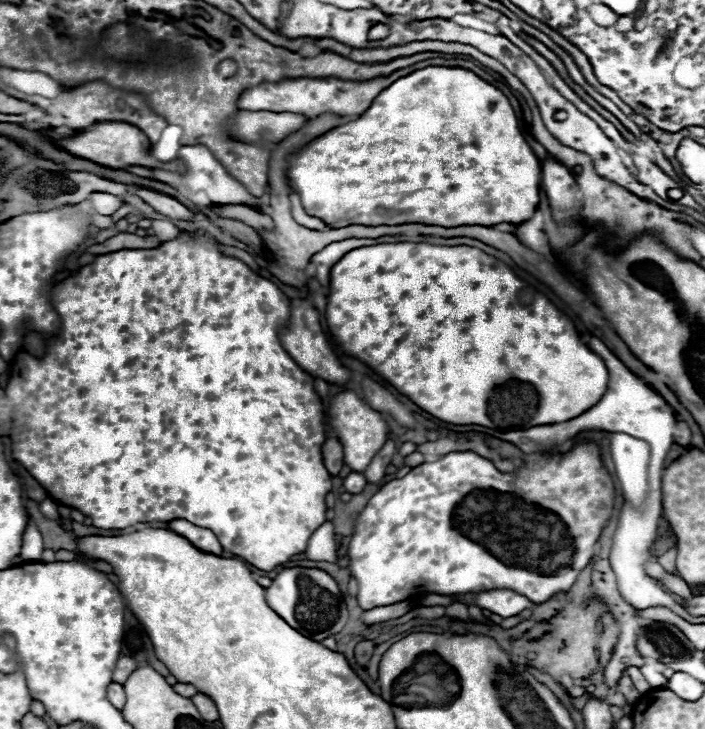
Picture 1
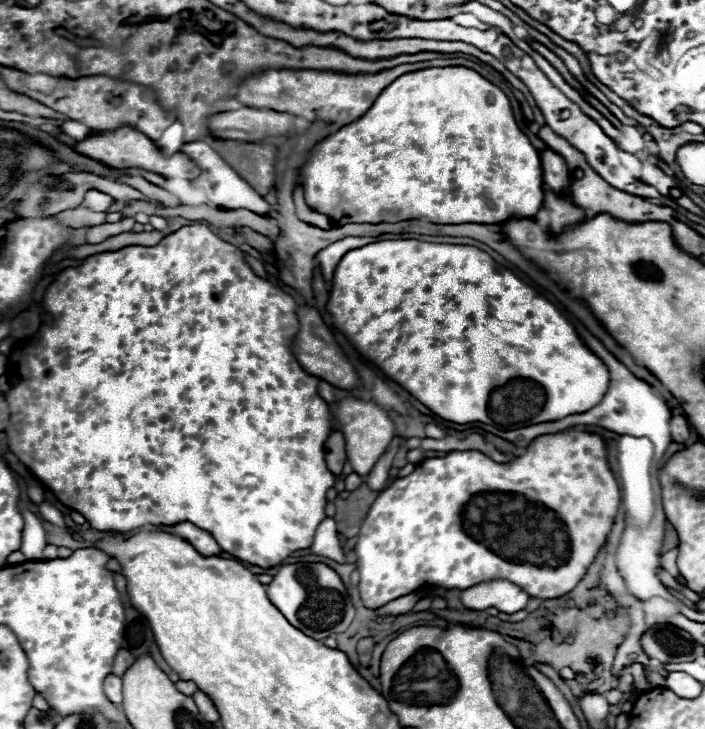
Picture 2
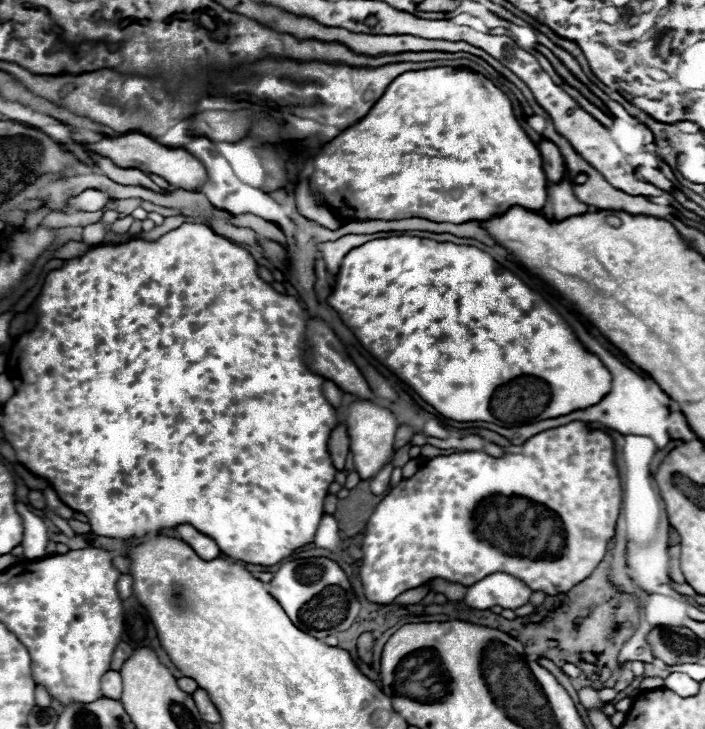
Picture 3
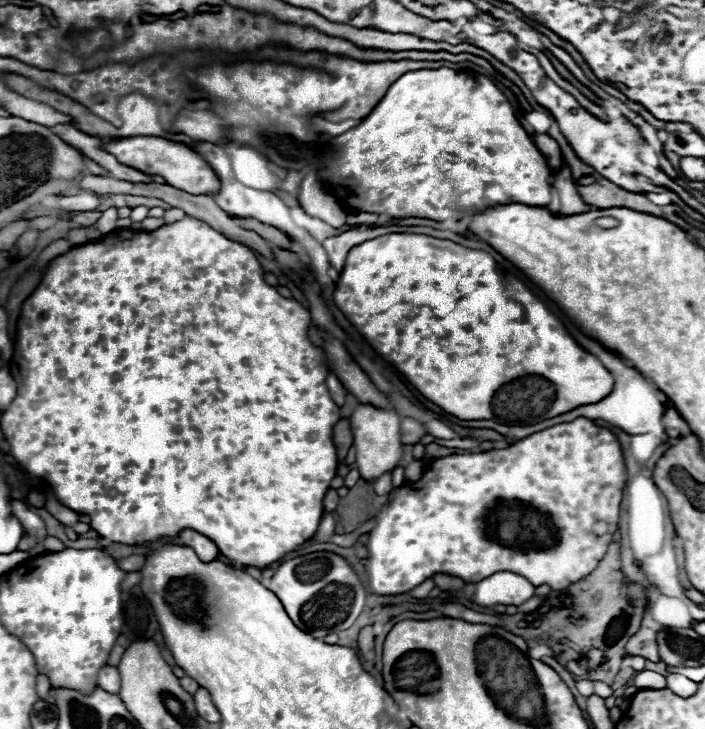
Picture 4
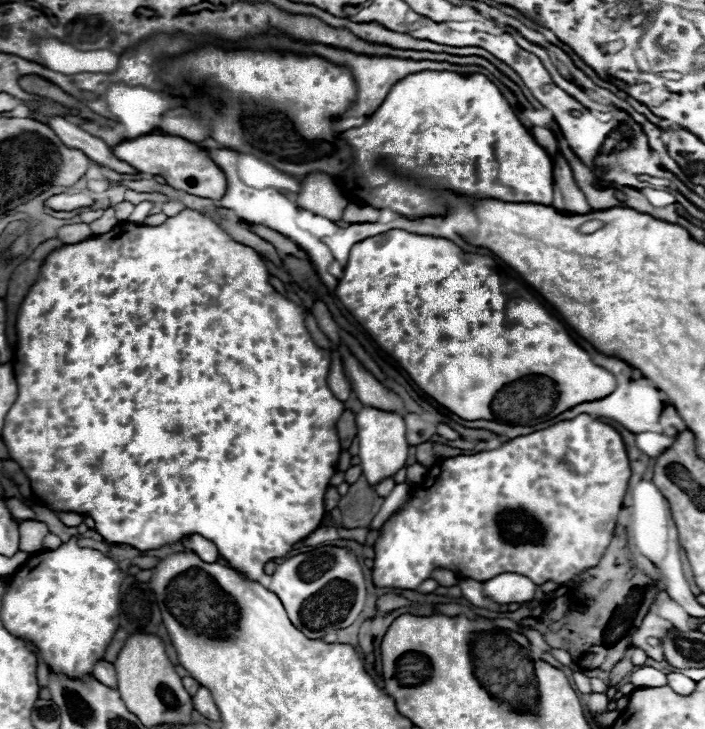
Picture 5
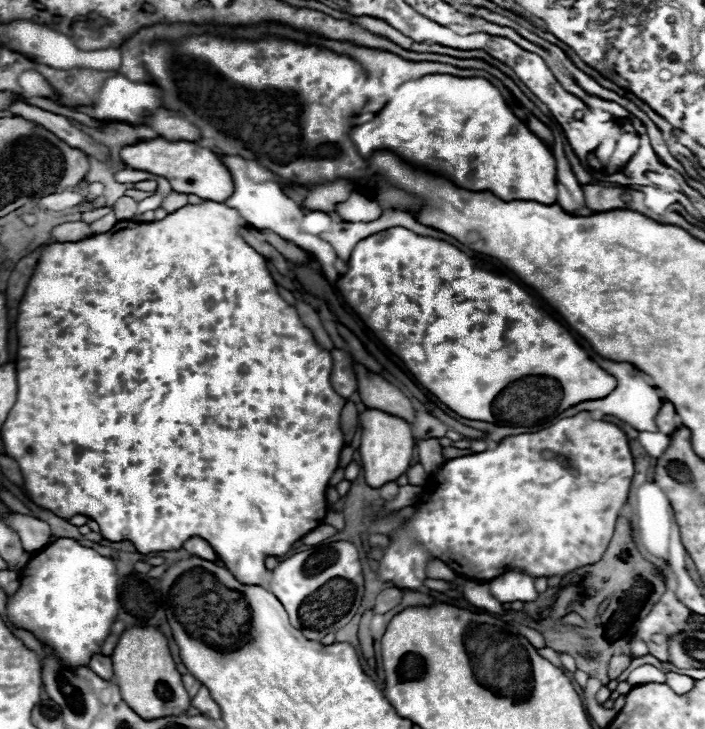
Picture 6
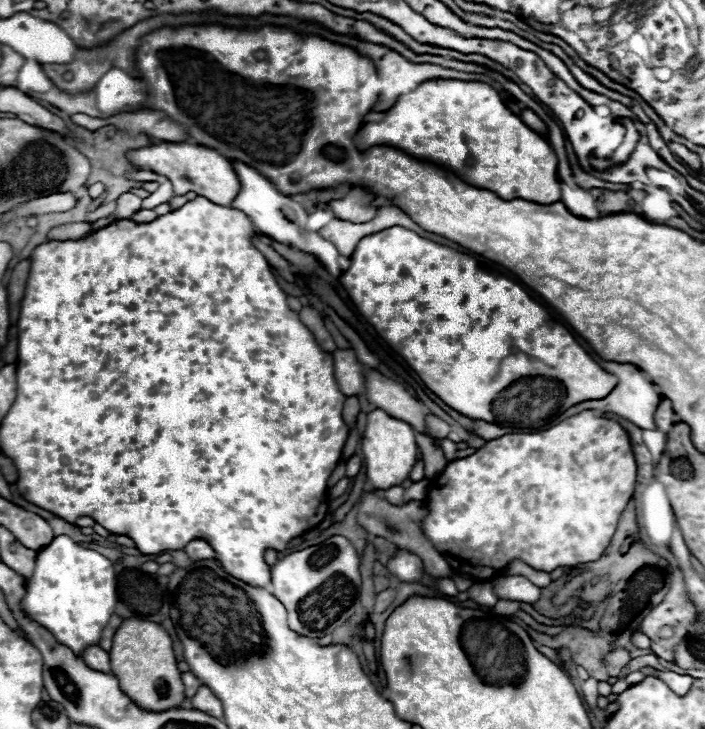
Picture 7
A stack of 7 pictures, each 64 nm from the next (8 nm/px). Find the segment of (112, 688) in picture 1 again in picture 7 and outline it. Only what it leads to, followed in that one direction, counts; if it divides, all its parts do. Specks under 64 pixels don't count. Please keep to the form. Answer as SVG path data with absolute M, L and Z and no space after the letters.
M86 646L84 652L84 662L86 666L90 666L92 670L100 670L100 672L110 672L110 658L108 652L102 650L100 646Z

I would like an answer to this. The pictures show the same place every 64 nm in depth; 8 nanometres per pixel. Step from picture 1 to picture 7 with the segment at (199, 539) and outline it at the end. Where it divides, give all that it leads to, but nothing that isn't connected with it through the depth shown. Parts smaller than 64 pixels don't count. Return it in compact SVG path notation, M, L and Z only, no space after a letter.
M192 540L192 542L188 542L186 548L184 548L184 552L192 560L206 560L206 558L214 558L216 556L214 550L212 550L212 546L208 542L204 542L204 540Z

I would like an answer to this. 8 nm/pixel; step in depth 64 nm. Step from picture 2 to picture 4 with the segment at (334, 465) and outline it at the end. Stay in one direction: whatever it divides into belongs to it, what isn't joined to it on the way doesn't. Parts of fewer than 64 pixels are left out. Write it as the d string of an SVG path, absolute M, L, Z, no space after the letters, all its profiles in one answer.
M342 418L334 426L334 444L336 444L336 450L338 450L338 458L340 460L346 456L346 452L352 446L352 442L354 442L354 436L352 436L352 428L350 428L350 420L348 418Z

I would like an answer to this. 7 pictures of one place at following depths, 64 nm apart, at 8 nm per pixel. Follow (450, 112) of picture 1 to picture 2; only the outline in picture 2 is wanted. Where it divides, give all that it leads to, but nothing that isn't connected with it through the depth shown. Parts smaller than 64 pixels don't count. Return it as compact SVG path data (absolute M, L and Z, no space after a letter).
M464 66L426 68L426 70L416 70L416 72L398 76L388 88L382 90L382 94L376 98L372 108L362 118L340 128L336 134L316 144L312 156L302 166L302 186L304 186L308 206L314 206L314 210L322 210L322 214L326 214L332 222L338 222L338 226L344 226L350 222L378 224L378 222L402 222L402 220L414 220L414 218L434 222L434 224L466 224L466 222L498 224L514 214L534 216L542 208L542 202L544 202L544 190L542 190L544 174L540 166L540 154L530 144L526 134L518 128L508 96L500 88L496 88L492 82L488 82L484 76Z

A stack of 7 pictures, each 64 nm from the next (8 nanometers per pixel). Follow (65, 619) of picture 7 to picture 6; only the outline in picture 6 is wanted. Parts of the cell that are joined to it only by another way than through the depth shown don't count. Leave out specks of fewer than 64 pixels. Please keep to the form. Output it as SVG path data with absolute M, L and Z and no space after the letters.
M58 538L54 544L48 544L34 554L30 566L20 572L20 590L14 598L8 600L10 620L24 630L34 632L42 642L56 650L70 666L88 666L90 654L100 652L106 634L118 614L118 574L114 560L100 556L92 548L80 546L72 538Z

